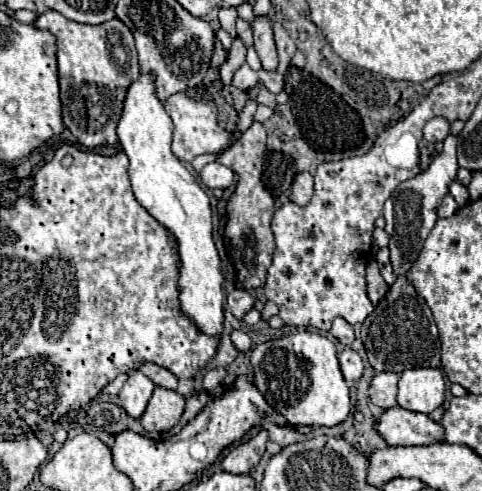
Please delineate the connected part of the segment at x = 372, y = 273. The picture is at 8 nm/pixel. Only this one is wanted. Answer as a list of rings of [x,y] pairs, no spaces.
[[[376,260],[368,262],[366,282],[368,282],[368,298],[372,300],[372,304],[378,304],[384,298],[384,294],[388,292],[388,286],[386,286],[384,278],[380,276],[380,266]]]

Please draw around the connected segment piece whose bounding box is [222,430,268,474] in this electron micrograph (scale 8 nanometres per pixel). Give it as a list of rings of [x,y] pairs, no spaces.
[[[266,430],[258,432],[252,440],[230,450],[230,454],[222,460],[222,468],[230,474],[248,474],[260,462],[266,450],[266,442],[268,442]]]

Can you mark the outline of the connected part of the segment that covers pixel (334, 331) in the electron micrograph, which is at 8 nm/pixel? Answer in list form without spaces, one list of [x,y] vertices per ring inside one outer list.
[[[336,318],[332,322],[332,328],[330,328],[330,334],[334,338],[338,338],[342,344],[350,346],[354,342],[354,328],[344,320],[344,318]]]

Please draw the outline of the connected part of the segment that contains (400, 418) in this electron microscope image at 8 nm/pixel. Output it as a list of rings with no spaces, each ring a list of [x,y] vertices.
[[[400,406],[388,408],[380,418],[376,430],[388,446],[428,446],[444,438],[444,428],[428,414],[412,412]]]

